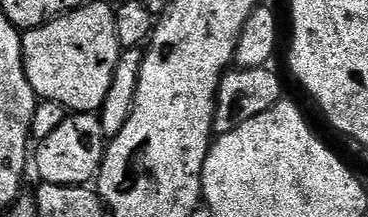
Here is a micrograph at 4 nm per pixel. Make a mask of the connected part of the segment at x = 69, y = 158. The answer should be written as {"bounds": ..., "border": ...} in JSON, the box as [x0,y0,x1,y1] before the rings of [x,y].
{"bounds":[32,113,106,186],"border":[[[70,113],[58,128],[37,144],[38,152],[35,155],[33,152],[32,163],[33,166],[34,163],[38,166],[38,179],[42,183],[55,183],[60,186],[86,185],[98,174],[106,145],[102,120],[97,114]]]}

